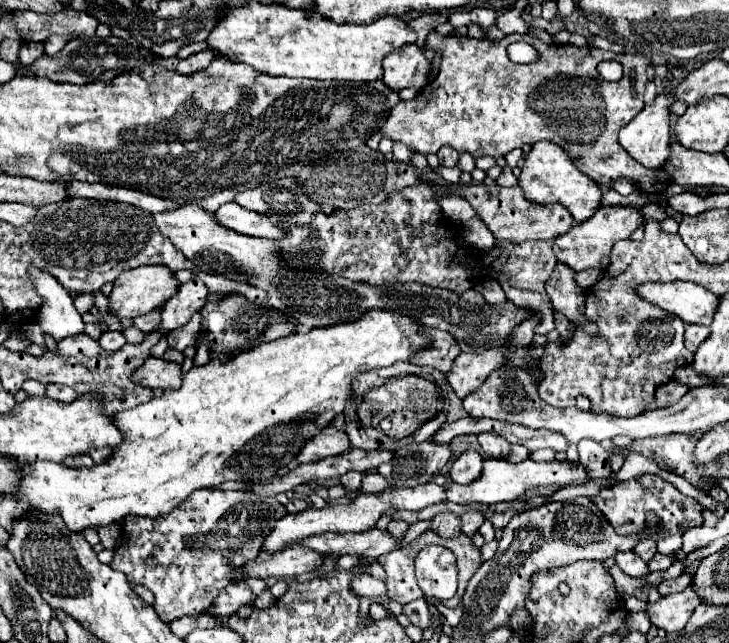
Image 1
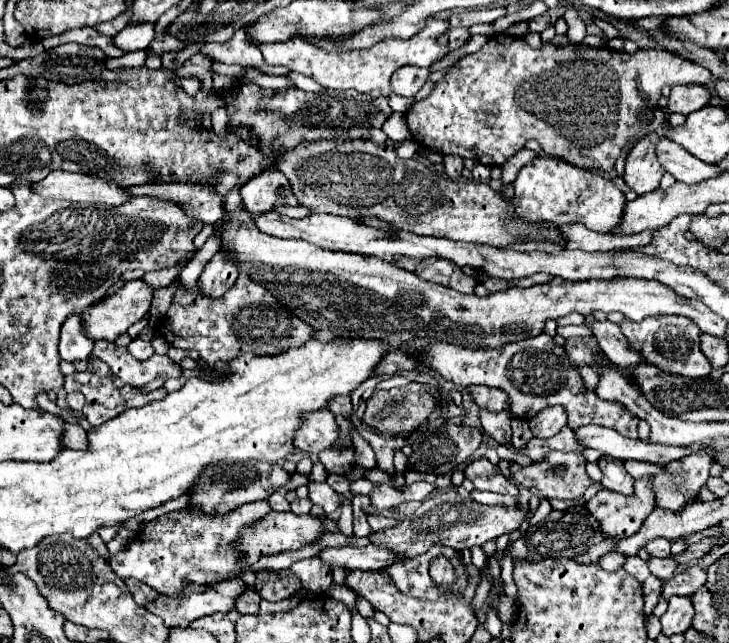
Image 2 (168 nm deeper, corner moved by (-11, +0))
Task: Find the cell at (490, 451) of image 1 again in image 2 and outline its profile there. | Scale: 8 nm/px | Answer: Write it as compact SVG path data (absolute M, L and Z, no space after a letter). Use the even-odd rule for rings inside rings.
M480 410L480 422L488 436L492 436L498 444L508 444L512 430L510 430L510 412L492 412L492 410Z

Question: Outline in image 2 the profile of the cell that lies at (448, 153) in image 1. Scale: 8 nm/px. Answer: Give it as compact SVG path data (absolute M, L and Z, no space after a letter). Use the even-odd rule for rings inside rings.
M444 156L444 172L450 176L450 178L460 178L462 174L462 160L456 158L456 156Z

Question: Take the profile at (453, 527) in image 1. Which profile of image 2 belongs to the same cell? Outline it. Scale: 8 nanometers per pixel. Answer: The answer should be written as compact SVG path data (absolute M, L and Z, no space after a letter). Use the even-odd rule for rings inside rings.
M444 490L438 492L430 498L424 500L424 504L410 516L406 518L400 526L388 528L384 532L372 532L370 540L372 544L392 548L404 556L420 556L428 552L434 544L440 546L450 546L454 550L468 550L472 546L482 546L488 540L494 540L502 534L514 532L516 528L522 526L534 512L530 506L522 506L520 502L516 506L486 506L478 504L472 498L462 498L456 490Z

